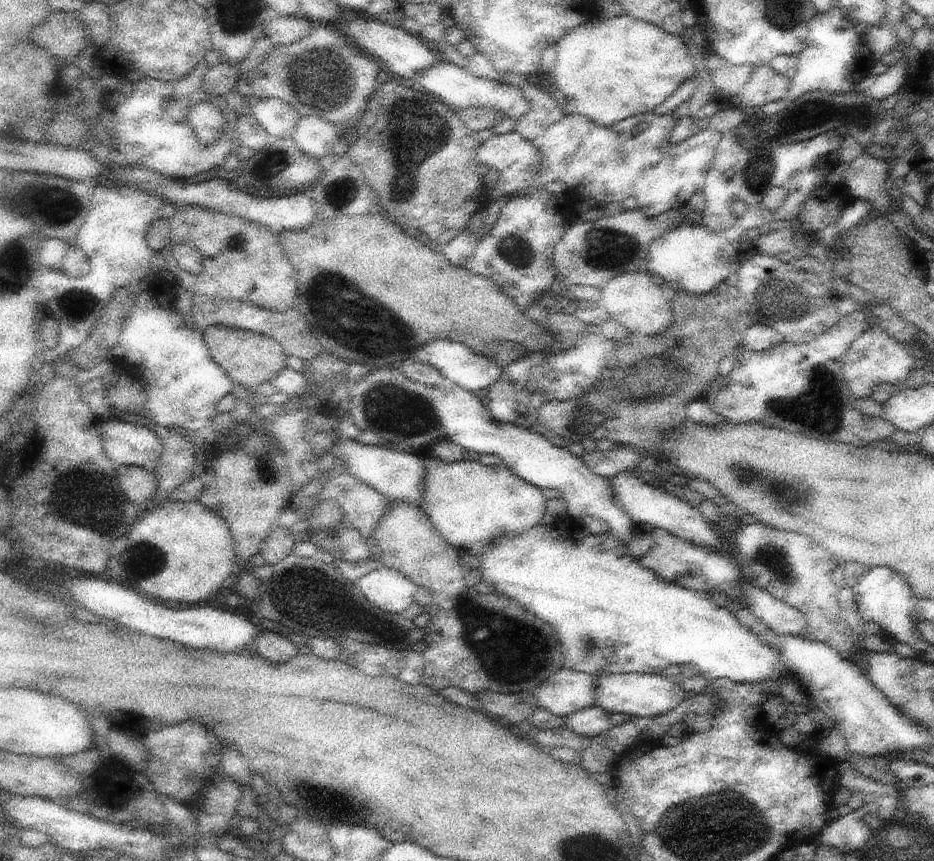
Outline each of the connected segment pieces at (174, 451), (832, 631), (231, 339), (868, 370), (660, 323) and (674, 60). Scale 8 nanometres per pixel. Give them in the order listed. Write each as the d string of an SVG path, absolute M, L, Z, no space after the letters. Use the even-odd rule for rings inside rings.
M155 425L153 431L163 444L163 453L155 470L158 490L150 502L139 507L141 513L159 507L170 498L177 486L186 484L194 476L193 468L196 462L194 444L174 428Z
M760 522L740 526L733 548L758 588L767 590L774 598L798 608L806 616L805 638L830 644L845 659L858 651L858 644L852 638L854 631L850 630L840 614L838 591L841 584L834 581L833 574L837 564L834 556L818 548L810 538L802 534L770 528Z
M209 326L201 334L204 336L204 342L206 342L214 362L228 374L230 380L236 385L237 391L255 393L260 384L271 382L284 368L288 367L286 358L289 355L282 348L282 344L259 332L228 328L227 326Z
M873 321L873 325L866 329L866 332L863 332L846 352L842 360L842 374L853 397L870 400L879 384L903 386L908 382L914 370L914 360L903 344L895 341Z
M644 267L634 272L623 272L614 276L603 289L598 304L602 305L629 333L648 336L664 334L674 324L671 304L664 298L664 285L656 280Z
M628 13L595 18L562 37L552 69L555 85L568 99L565 114L580 113L600 126L612 126L639 114L654 112L695 72L684 36L676 36Z

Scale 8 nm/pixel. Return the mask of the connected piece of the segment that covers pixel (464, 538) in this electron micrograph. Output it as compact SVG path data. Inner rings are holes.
M434 456L421 459L426 468L421 509L440 536L461 552L482 556L486 546L502 532L524 534L543 523L546 493L514 474L504 462L492 467L469 458L456 462L444 462Z

